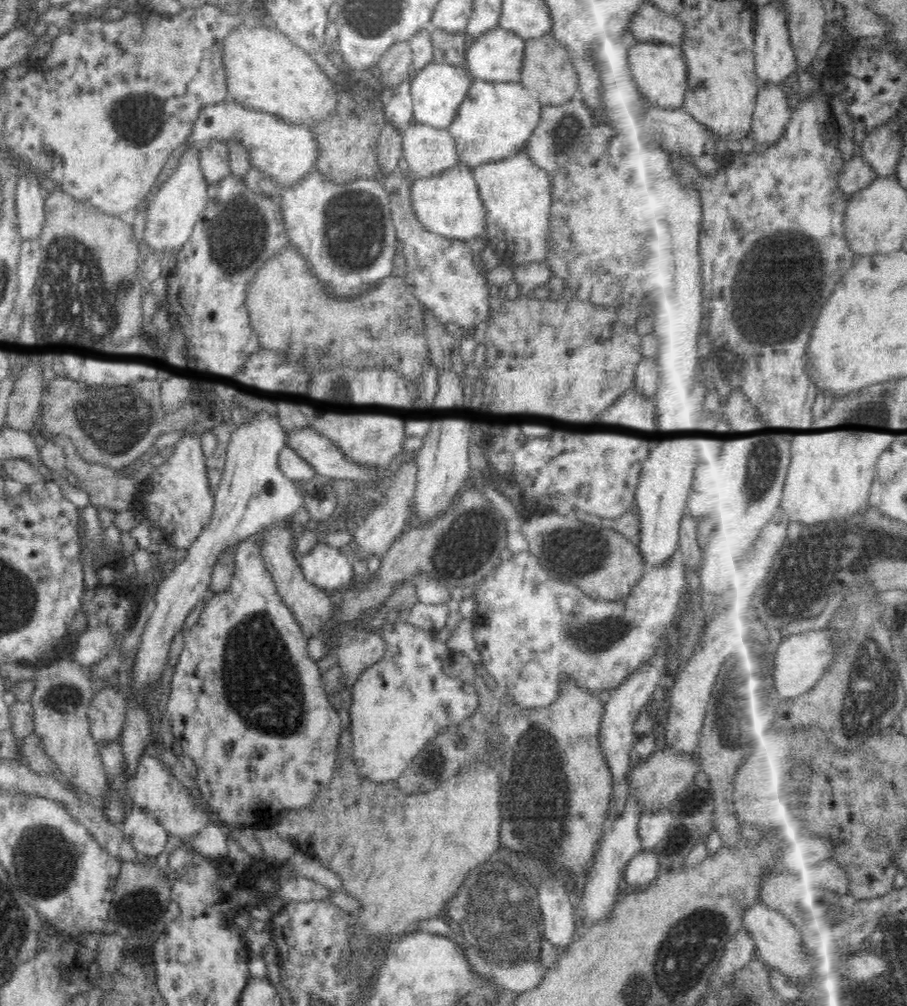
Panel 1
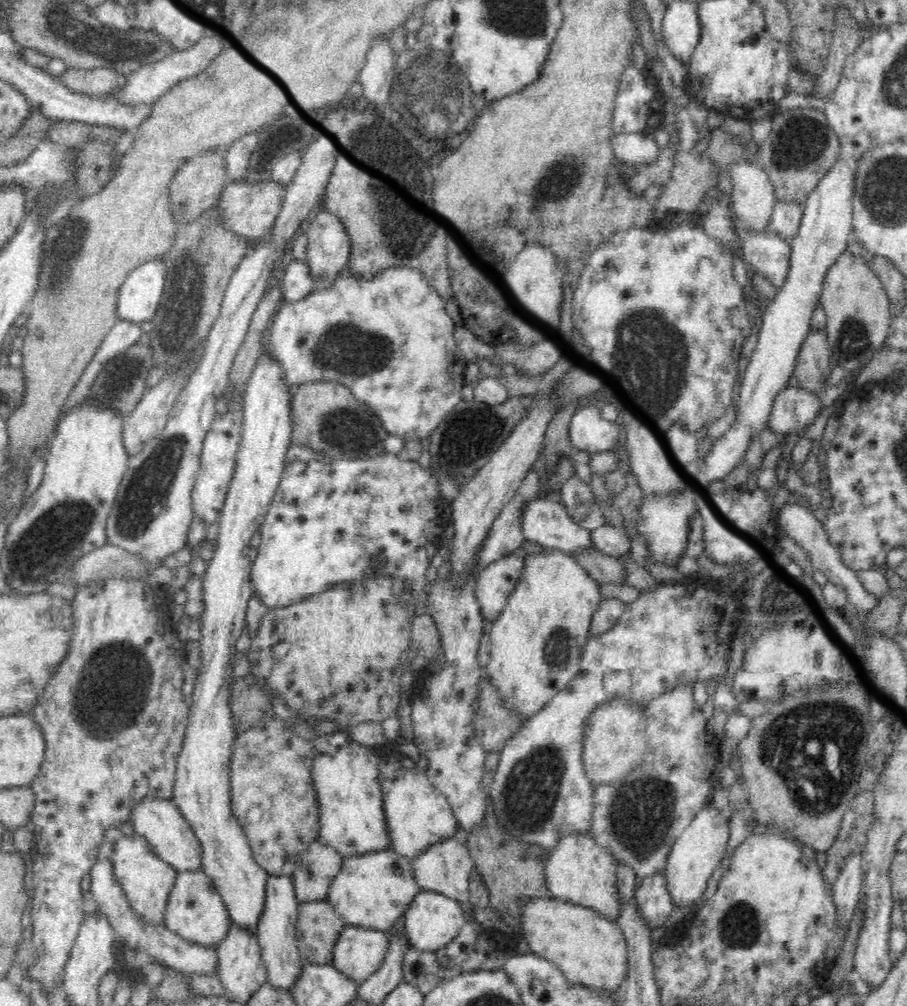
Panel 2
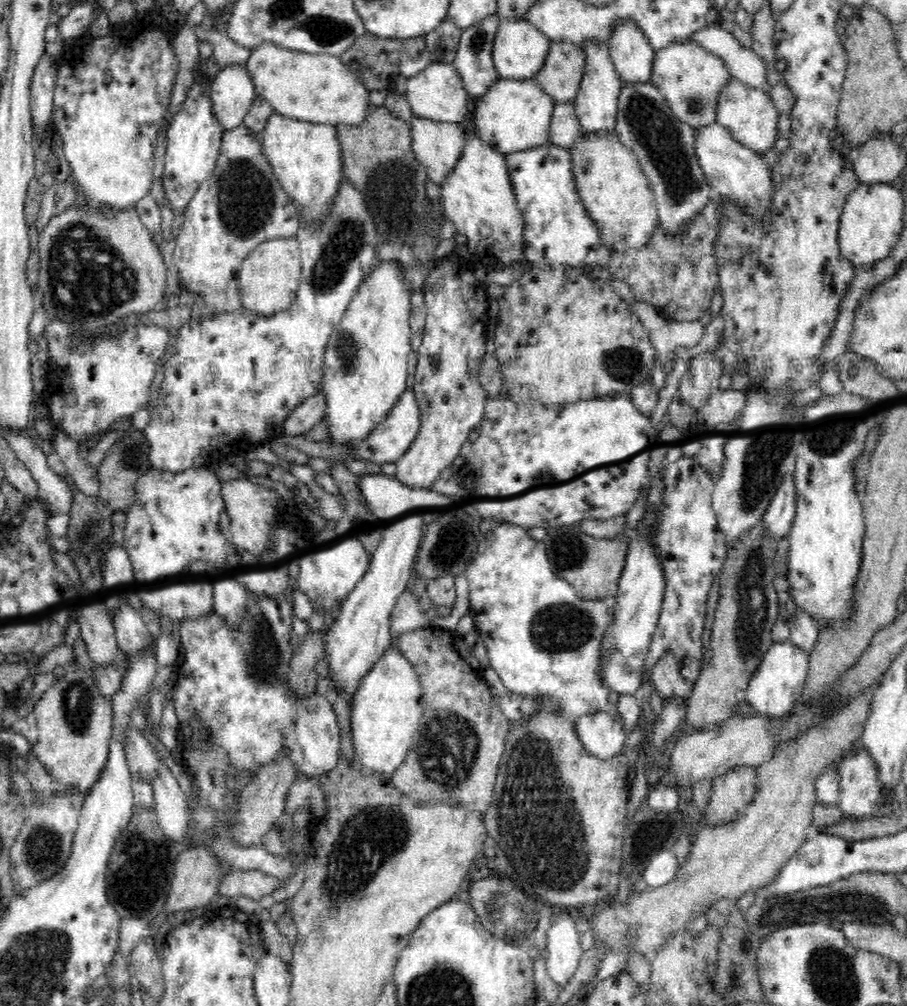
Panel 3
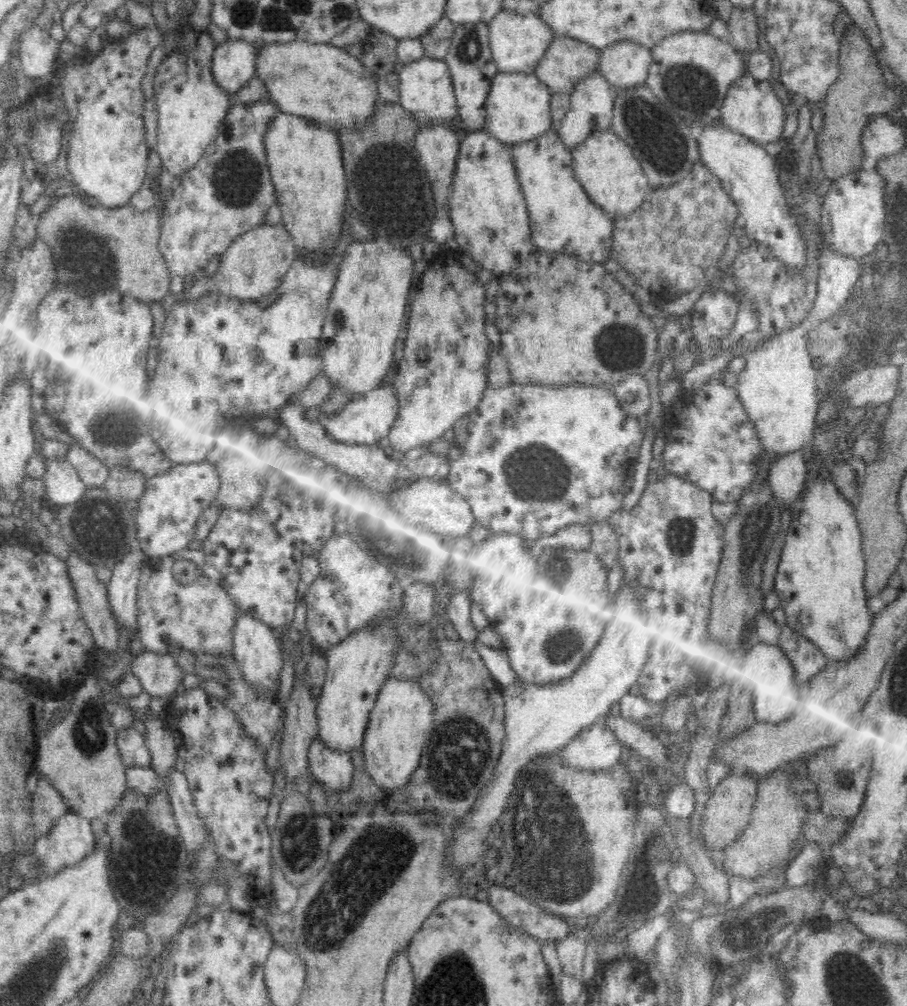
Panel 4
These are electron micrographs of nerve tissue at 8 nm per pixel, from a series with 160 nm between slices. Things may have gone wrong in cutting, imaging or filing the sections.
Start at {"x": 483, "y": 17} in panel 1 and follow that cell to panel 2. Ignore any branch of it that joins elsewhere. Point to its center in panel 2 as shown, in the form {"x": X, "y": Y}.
{"x": 389, "y": 975}

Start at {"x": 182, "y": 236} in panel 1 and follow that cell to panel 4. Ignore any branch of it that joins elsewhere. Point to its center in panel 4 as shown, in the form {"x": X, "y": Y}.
{"x": 191, "y": 108}

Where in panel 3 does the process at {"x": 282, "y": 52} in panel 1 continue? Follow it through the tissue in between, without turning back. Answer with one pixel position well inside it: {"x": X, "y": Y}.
{"x": 317, "y": 88}

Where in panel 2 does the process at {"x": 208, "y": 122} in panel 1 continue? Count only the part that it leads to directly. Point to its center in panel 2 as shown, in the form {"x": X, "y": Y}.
{"x": 576, "y": 871}

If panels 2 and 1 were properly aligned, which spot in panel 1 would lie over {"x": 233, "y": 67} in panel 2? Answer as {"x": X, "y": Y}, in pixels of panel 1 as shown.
{"x": 723, "y": 908}

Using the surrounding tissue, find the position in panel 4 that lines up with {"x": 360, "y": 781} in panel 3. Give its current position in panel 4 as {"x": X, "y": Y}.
{"x": 368, "y": 791}

